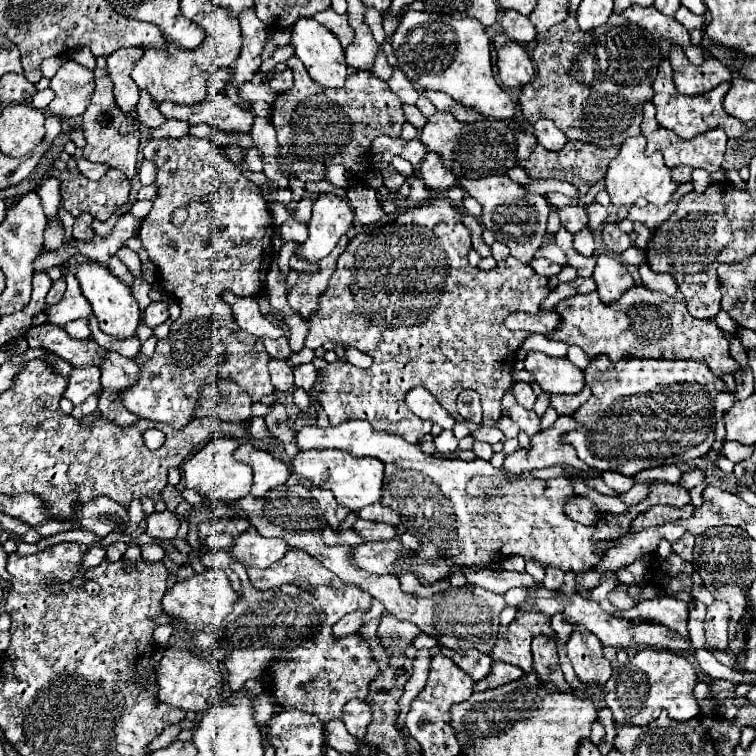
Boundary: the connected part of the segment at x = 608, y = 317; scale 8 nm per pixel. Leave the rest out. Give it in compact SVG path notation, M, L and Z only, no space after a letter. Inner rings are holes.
M634 285L620 301L612 305L604 305L598 293L568 297L558 303L558 313L562 317L562 325L546 337L564 341L568 345L578 345L588 357L608 355L612 361L624 359L626 355L638 355L646 359L698 359L704 361L716 375L734 373L738 369L738 363L734 363L728 353L728 339L722 335L722 329L714 321L694 319L688 315L688 309L684 309L684 297L680 297L680 293L676 297L668 297L666 293L654 293L642 285Z

